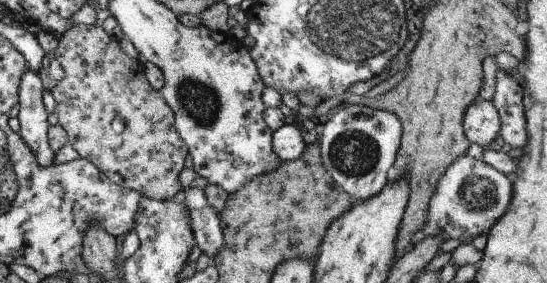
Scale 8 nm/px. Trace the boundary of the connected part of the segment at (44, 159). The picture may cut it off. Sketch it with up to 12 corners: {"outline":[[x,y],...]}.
{"outline":[[24,71],[18,85],[18,136],[38,168],[54,158],[46,140],[42,92],[47,83]]}

